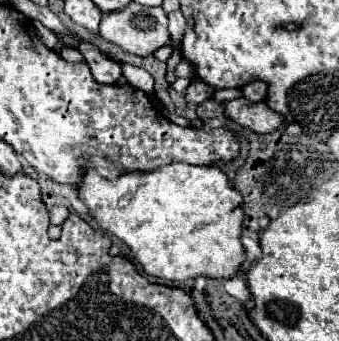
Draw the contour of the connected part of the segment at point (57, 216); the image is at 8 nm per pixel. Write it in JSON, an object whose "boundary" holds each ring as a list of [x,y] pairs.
{"boundary":[[[53,206],[51,210],[49,210],[49,216],[51,216],[51,224],[63,224],[67,218],[69,218],[69,210],[65,208],[65,206]]]}

